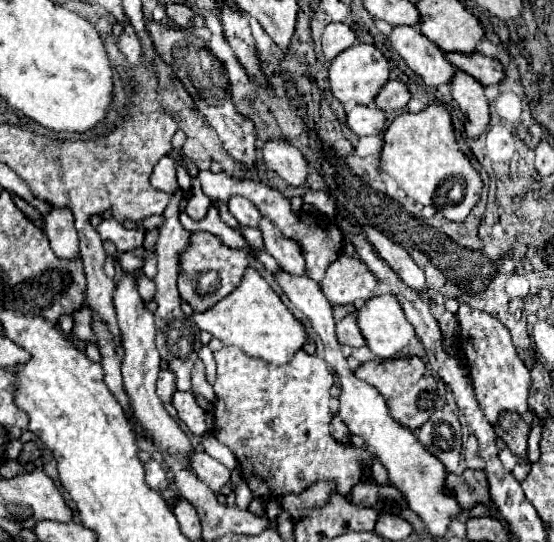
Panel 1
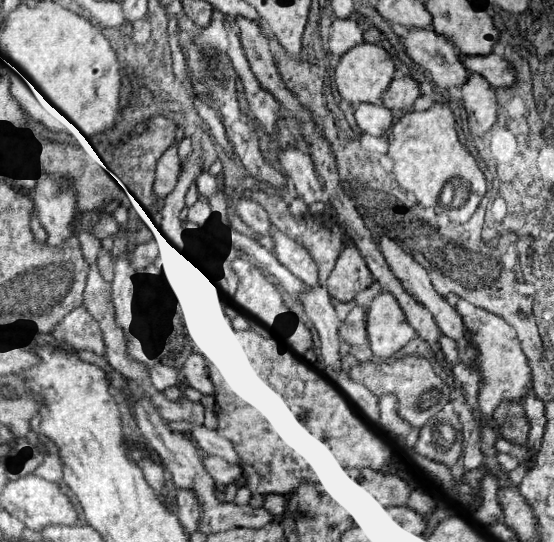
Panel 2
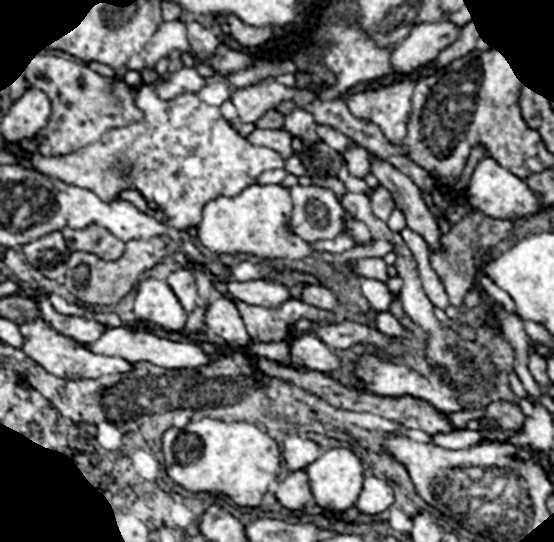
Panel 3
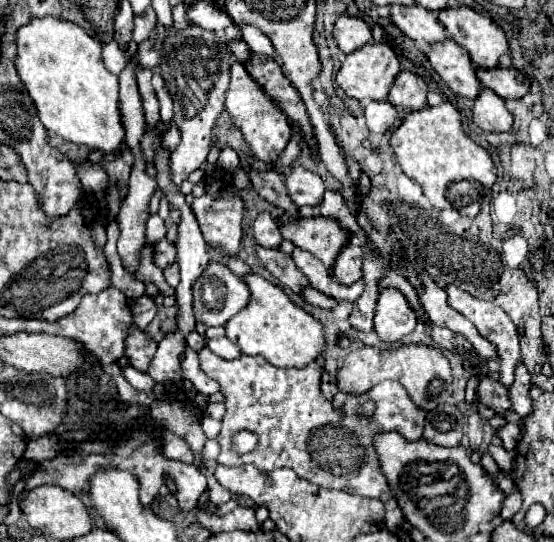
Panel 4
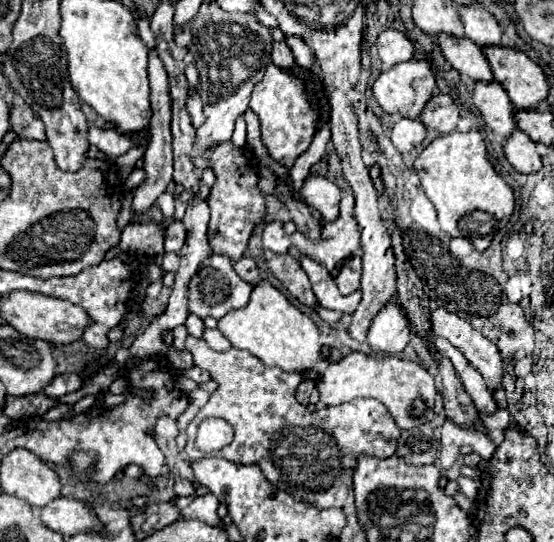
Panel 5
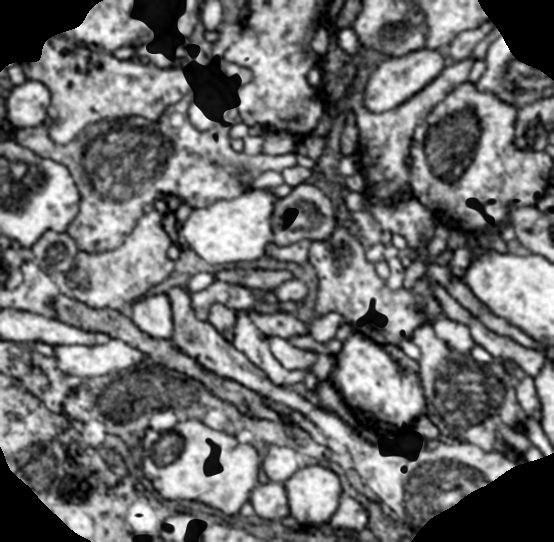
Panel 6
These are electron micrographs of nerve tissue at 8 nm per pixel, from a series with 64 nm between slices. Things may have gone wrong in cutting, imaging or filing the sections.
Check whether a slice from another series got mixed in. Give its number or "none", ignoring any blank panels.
none

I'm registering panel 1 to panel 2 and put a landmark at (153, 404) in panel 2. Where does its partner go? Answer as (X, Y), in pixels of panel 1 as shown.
(155, 404)

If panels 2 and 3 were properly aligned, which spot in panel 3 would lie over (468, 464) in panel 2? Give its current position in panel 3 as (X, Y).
(9, 248)

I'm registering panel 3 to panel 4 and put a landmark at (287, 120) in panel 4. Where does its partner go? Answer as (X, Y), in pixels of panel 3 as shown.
(366, 394)

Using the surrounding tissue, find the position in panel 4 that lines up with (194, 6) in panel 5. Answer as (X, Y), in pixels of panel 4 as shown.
(152, 23)

